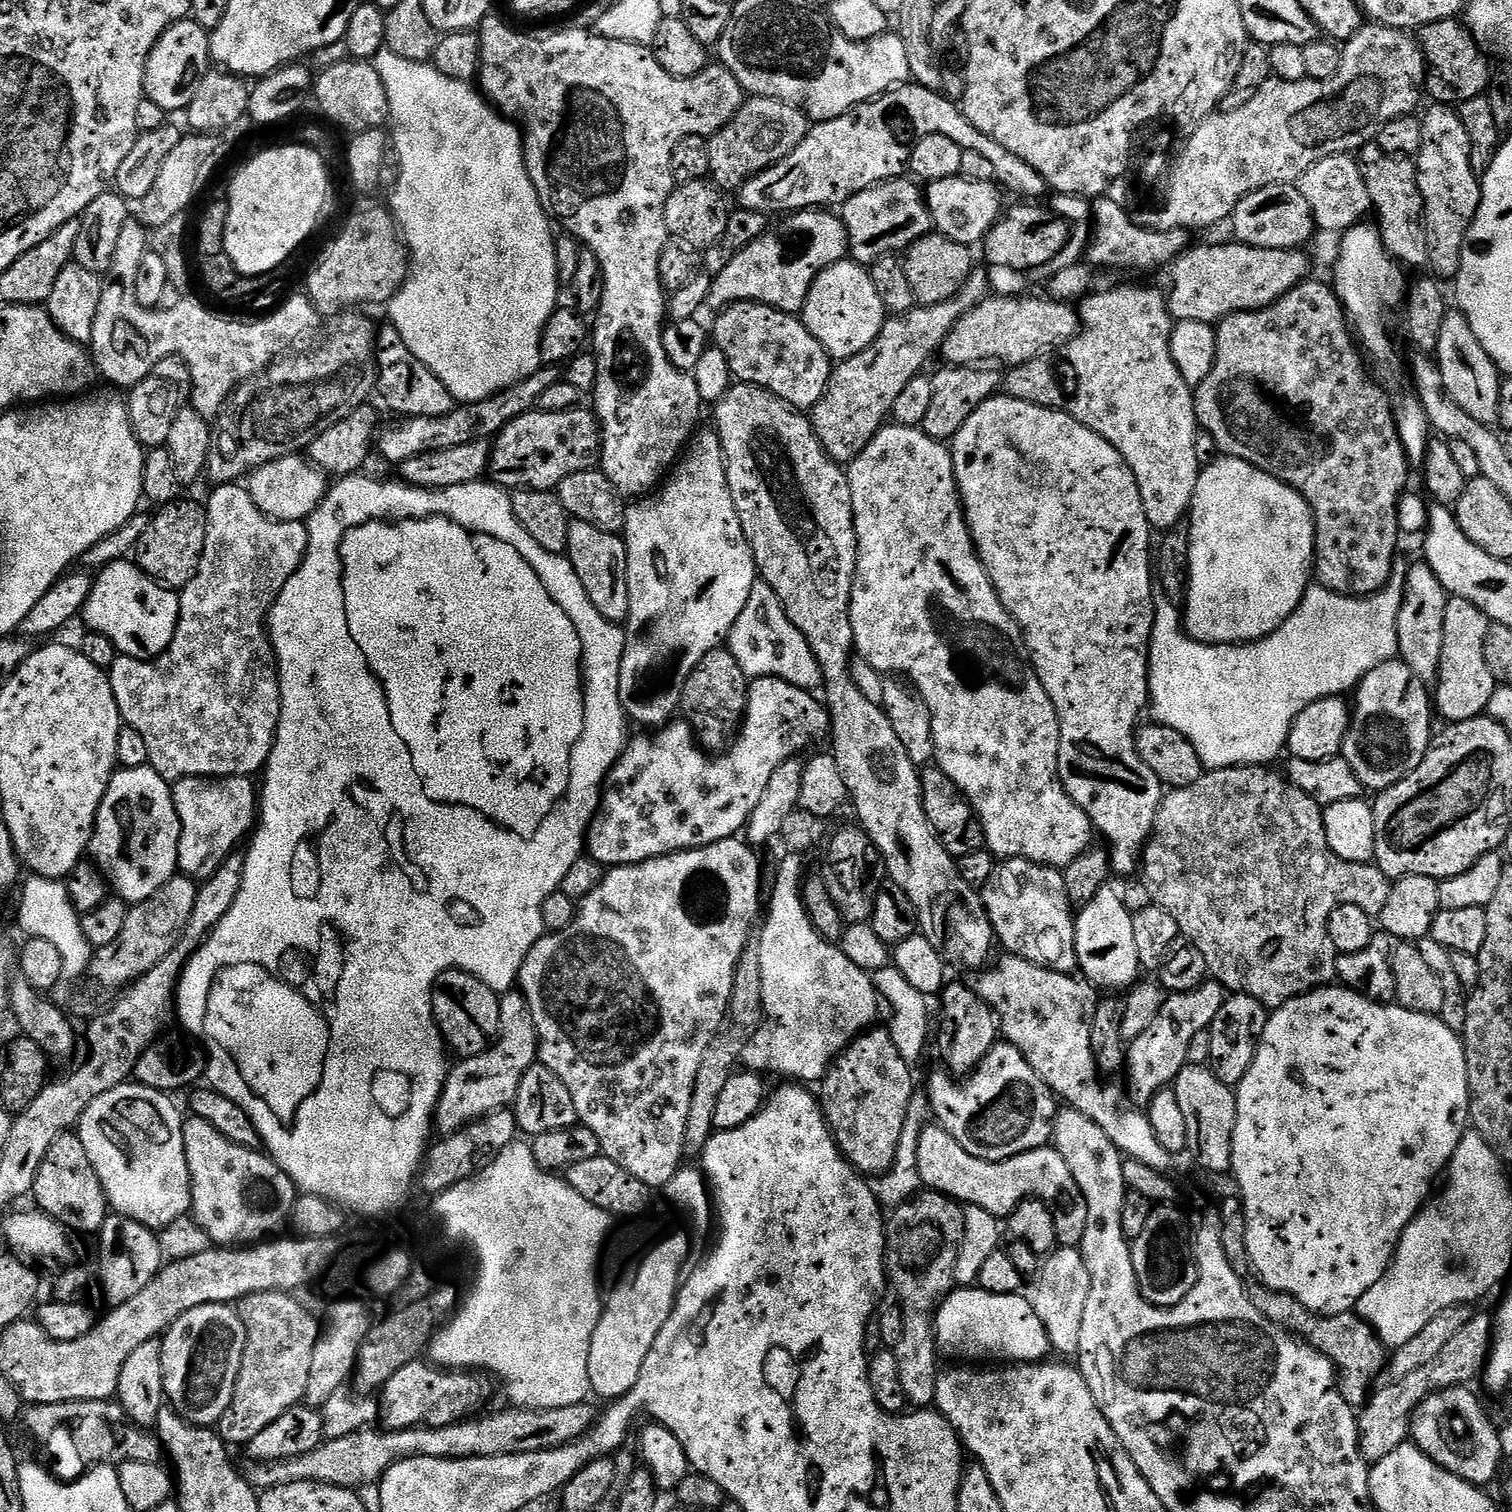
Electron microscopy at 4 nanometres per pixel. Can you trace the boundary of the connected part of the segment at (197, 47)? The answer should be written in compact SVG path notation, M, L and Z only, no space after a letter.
M191 18L180 20L158 38L154 50L146 58L144 71L144 94L157 106L162 106L165 114L183 113L194 102L194 93L198 91L198 82L210 71L212 59L212 37L198 22Z

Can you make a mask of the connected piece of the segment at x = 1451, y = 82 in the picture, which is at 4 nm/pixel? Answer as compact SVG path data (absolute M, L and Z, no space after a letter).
M1459 19L1428 24L1419 29L1418 39L1424 51L1426 92L1435 103L1459 106L1487 93L1494 75L1493 69L1488 69L1489 57Z

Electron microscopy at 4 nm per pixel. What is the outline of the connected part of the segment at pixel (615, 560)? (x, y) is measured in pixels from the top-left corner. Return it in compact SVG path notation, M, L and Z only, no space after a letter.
M572 520L568 525L568 561L574 566L574 574L578 574L578 582L582 582L582 590L586 590L586 598L594 602L594 610L602 614L612 624L623 625L628 619L630 610L630 586L628 585L628 551L624 545L623 535L598 530L598 526L590 526L590 522Z

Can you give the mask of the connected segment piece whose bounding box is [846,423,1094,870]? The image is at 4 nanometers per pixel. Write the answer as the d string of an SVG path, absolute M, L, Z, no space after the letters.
M893 423L891 426L885 426L876 433L873 440L866 446L866 450L862 450L862 454L858 454L852 463L847 465L848 481L850 482L850 498L852 499L852 517L854 518L854 530L856 531L856 569L854 570L854 578L852 579L852 593L850 594L850 630L852 631L852 646L855 655L859 659L865 660L875 672L881 674L899 674L901 677L907 678L914 685L917 692L920 693L924 704L930 710L930 718L932 719L932 737L934 738L934 757L935 767L941 768L946 774L946 778L950 778L950 782L954 782L954 786L958 786L958 790L964 793L964 797L972 809L976 811L976 817L980 820L980 825L984 831L984 843L988 852L996 858L1019 858L1029 860L1035 864L1044 864L1048 868L1058 868L1063 870L1070 862L1074 862L1074 858L1078 858L1078 854L1087 852L1093 847L1094 829L1090 818L1075 804L1074 801L1066 794L1066 790L1062 786L1060 776L1058 774L1058 750L1060 749L1060 723L1058 722L1058 714L1054 710L1054 702L1050 702L1050 698L1046 694L1046 690L1042 686L1042 682L1037 678L1036 671L1033 670L1031 663L1026 655L1024 647L1024 637L1020 635L1020 627L1013 622L1012 616L1002 606L1002 602L998 598L998 594L994 590L994 586L990 582L990 578L986 574L986 570L982 566L979 556L976 555L976 548L972 545L972 536L968 533L968 523L964 520L964 509L960 507L960 494L956 491L956 479L954 478L954 462L952 454L947 443L930 438L924 433L923 427L907 428L898 423Z

